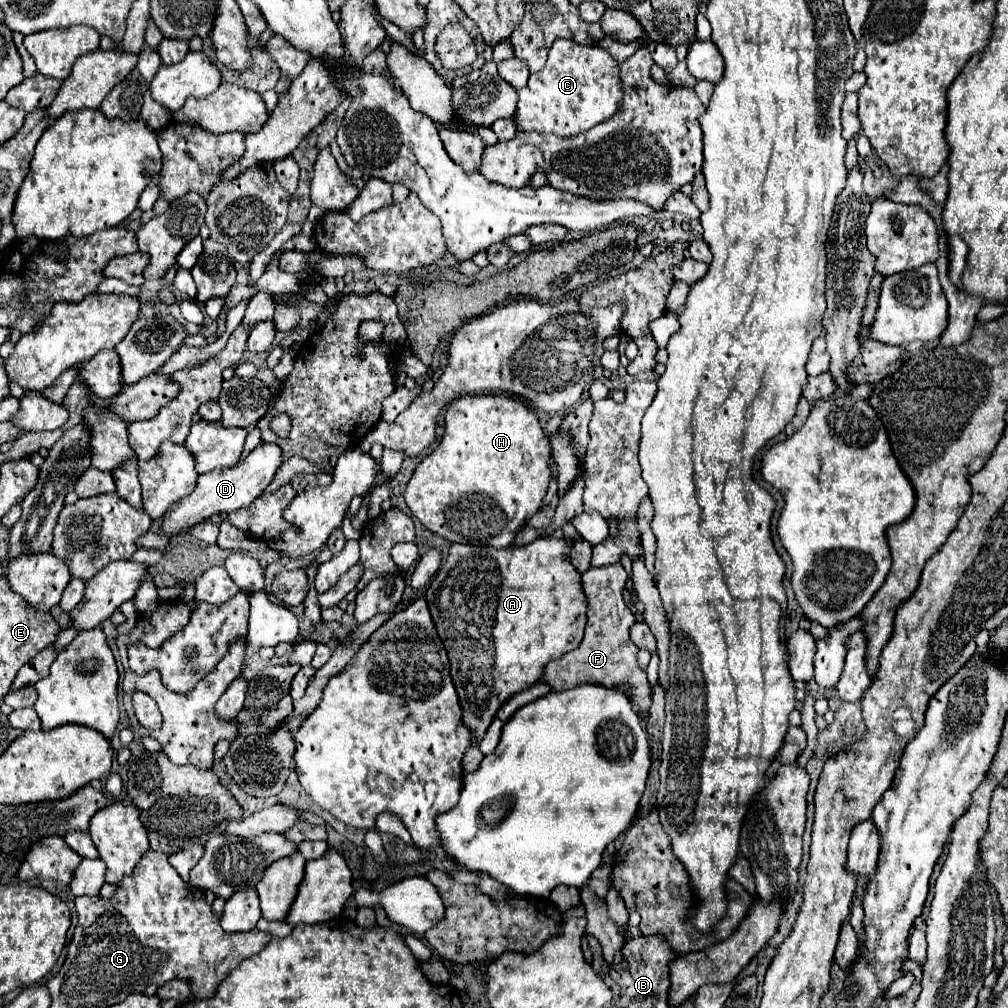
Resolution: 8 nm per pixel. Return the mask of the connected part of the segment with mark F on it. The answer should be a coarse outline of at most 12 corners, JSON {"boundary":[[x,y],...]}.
{"boundary":[[620,563],[582,575],[588,623],[578,649],[550,661],[556,691],[630,683],[634,707],[650,685],[630,639]]}

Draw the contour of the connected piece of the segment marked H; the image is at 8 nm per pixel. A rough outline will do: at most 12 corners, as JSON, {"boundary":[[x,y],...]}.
{"boundary":[[508,395],[450,403],[404,499],[452,543],[510,547],[550,439]]}

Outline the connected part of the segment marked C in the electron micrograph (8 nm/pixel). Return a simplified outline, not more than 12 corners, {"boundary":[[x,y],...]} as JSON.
{"boundary":[[556,39],[518,131],[578,135],[622,101],[602,47]]}

